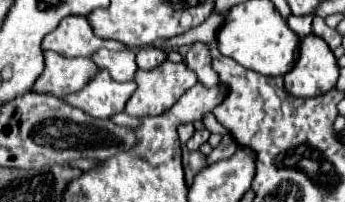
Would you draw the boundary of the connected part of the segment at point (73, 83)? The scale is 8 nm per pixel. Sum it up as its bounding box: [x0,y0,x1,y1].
[33,51,99,97]

